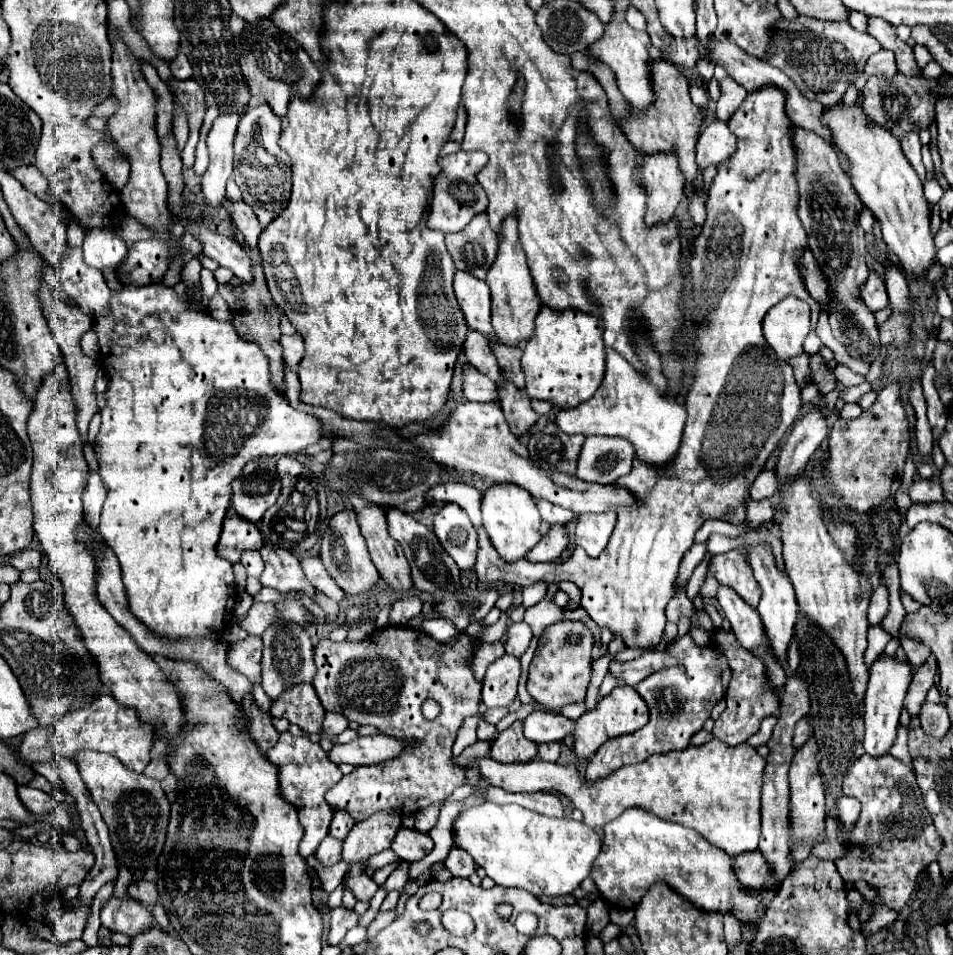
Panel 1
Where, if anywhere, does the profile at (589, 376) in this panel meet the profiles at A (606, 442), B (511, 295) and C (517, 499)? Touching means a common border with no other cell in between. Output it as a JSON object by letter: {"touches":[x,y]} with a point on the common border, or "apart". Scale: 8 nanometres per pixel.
{"A":"apart","B":{"touches":[534,327]},"C":"apart"}

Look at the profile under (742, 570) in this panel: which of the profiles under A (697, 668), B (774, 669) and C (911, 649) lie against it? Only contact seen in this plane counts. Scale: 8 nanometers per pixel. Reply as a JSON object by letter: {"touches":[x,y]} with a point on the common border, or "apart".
{"A":"apart","B":{"touches":[739,595]},"C":"apart"}

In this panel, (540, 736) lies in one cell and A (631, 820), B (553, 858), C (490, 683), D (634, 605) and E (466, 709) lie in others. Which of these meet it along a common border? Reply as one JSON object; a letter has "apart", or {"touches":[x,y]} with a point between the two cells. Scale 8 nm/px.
{"A":"apart","B":"apart","C":"apart","D":"apart","E":"apart"}

